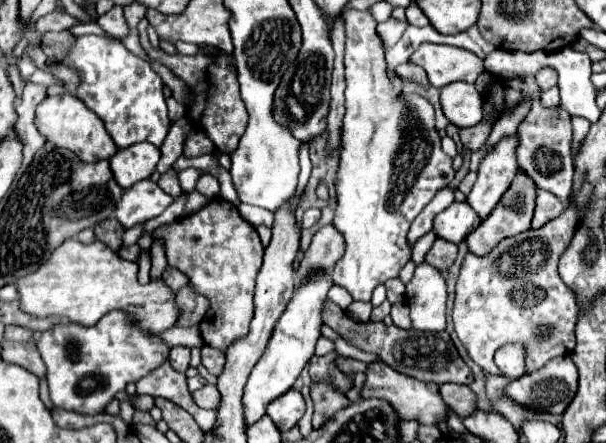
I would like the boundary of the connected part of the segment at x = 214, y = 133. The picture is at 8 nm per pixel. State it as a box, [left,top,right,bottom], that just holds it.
[138,18,246,154]

